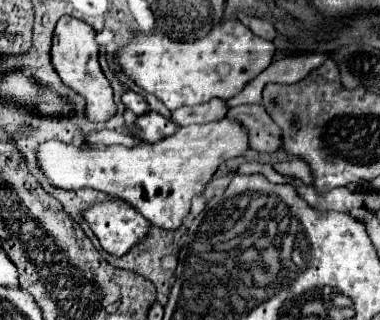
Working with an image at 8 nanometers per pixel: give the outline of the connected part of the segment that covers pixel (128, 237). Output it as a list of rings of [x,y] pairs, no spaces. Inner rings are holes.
[[[107,200],[99,206],[87,208],[81,212],[81,218],[99,238],[101,248],[117,258],[141,244],[151,230],[151,222],[121,200]]]

